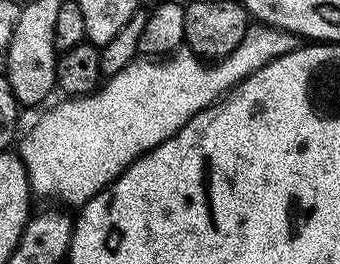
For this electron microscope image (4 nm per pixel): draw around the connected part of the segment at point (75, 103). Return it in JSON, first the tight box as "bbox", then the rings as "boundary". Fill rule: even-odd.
{"bbox":[20,23,300,207],"boundary":[[[261,23],[251,24],[236,51],[227,57],[207,63],[189,51],[179,51],[165,59],[138,57],[129,62],[118,73],[93,93],[62,99],[55,109],[50,109],[21,138],[20,156],[26,164],[26,174],[30,180],[30,192],[35,198],[51,197],[51,202],[63,201],[66,205],[81,207],[91,201],[115,177],[122,174],[138,157],[143,157],[172,135],[176,135],[202,109],[209,109],[227,91],[234,88],[249,74],[260,71],[272,59],[288,55],[299,48],[300,41],[288,31],[273,29]]]}

